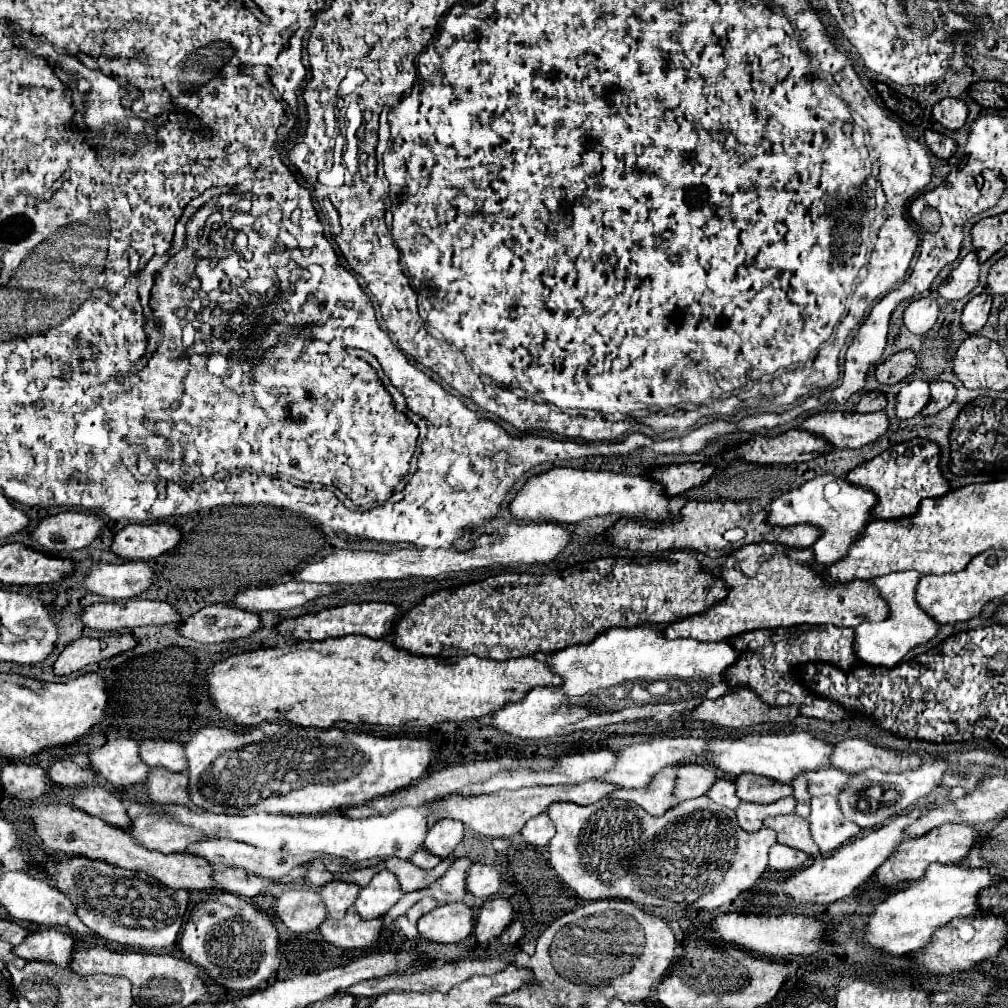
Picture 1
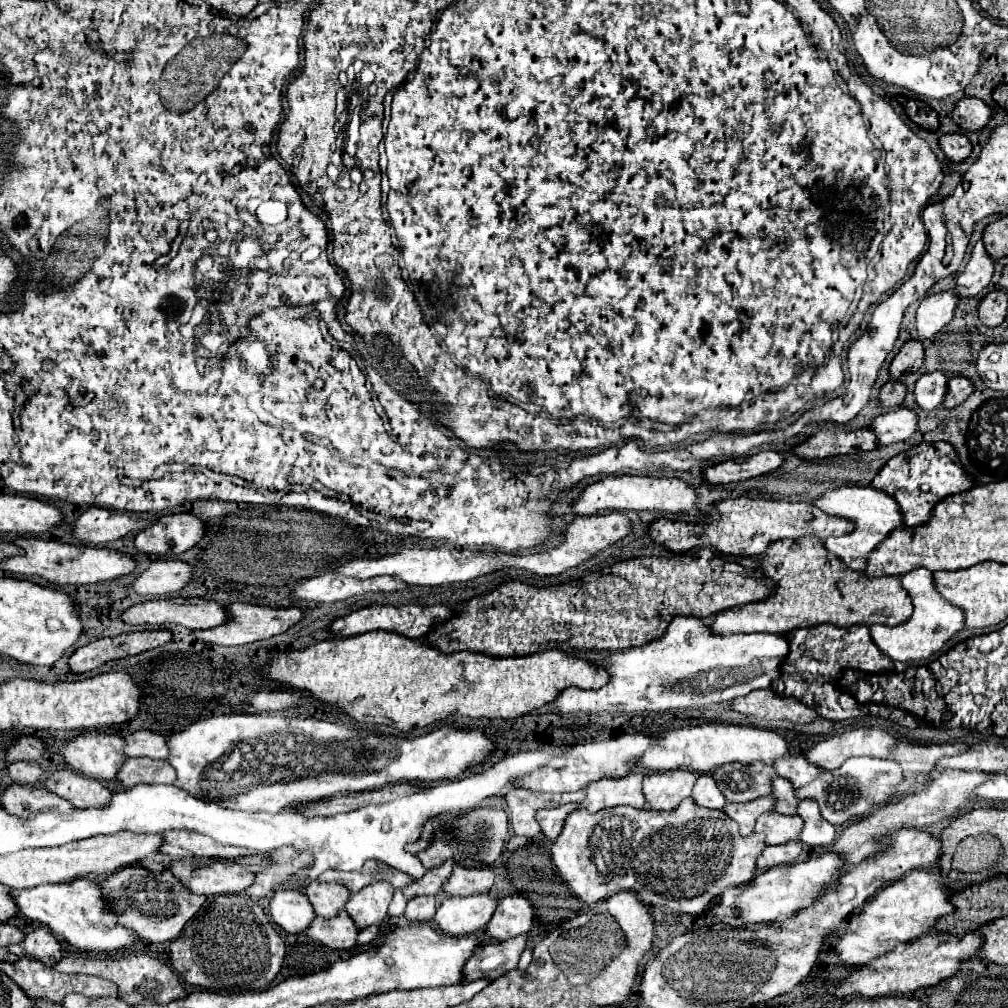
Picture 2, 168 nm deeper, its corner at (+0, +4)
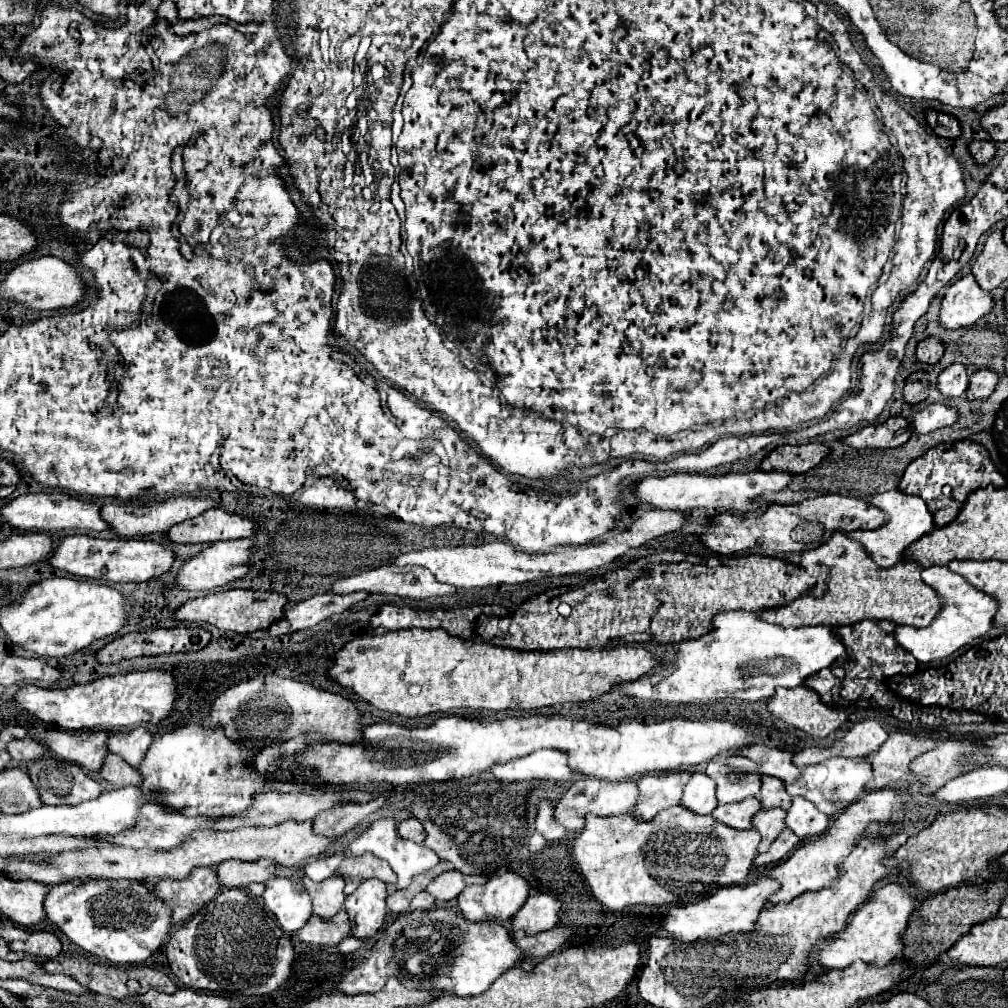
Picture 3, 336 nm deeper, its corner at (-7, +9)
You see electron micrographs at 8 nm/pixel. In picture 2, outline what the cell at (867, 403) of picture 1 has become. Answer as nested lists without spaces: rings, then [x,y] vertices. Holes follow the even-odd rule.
[[[887,382],[887,384],[881,388],[881,394],[879,394],[881,408],[883,408],[885,412],[889,412],[891,408],[901,406],[903,400],[905,400],[905,394],[907,394],[907,388],[905,388],[901,382]]]

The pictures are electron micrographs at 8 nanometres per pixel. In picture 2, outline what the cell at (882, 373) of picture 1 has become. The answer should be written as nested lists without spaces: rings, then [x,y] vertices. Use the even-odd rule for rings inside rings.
[[[919,340],[905,342],[903,348],[899,350],[899,354],[891,362],[891,368],[889,368],[891,376],[901,378],[907,372],[917,372],[923,364],[923,356],[925,356],[925,350],[923,350],[923,344]]]

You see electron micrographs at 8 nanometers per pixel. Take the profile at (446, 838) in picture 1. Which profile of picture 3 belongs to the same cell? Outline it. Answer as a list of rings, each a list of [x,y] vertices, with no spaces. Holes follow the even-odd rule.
[[[410,817],[410,819],[406,819],[406,821],[400,821],[400,827],[398,827],[398,831],[400,831],[400,835],[404,837],[404,839],[412,839],[414,843],[422,843],[424,841],[424,827],[422,827],[422,823],[420,821],[416,821],[414,817]]]

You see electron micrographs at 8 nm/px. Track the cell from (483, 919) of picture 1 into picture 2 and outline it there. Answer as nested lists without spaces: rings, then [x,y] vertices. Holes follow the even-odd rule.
[[[507,896],[499,900],[497,912],[487,924],[487,932],[497,940],[509,940],[527,934],[533,926],[533,904],[523,896]]]

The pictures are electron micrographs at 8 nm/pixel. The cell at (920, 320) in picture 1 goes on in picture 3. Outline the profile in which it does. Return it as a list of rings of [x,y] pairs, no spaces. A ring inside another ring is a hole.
[[[972,273],[948,287],[940,303],[940,325],[944,329],[970,327],[992,309],[992,295],[982,291]]]

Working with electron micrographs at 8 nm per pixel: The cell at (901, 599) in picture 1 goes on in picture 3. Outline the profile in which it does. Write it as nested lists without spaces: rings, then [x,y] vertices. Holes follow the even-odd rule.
[[[940,565],[922,569],[922,581],[926,585],[930,585],[936,591],[936,595],[940,597],[940,601],[942,601],[940,611],[936,613],[936,617],[932,619],[932,623],[928,627],[922,627],[922,629],[896,627],[896,631],[894,631],[894,637],[900,643],[900,647],[904,647],[904,651],[912,653],[920,663],[930,663],[930,661],[950,657],[958,649],[968,647],[972,643],[972,639],[982,637],[992,627],[992,617],[996,613],[996,599],[992,599],[988,593],[978,591],[966,579],[952,573],[948,567],[940,567]]]

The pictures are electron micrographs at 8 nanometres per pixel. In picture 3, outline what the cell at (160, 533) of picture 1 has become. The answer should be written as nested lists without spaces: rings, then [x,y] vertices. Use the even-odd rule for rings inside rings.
[[[216,507],[208,509],[204,515],[198,515],[196,519],[188,519],[170,527],[166,537],[172,543],[214,543],[224,539],[250,537],[254,529],[254,521],[226,513]]]

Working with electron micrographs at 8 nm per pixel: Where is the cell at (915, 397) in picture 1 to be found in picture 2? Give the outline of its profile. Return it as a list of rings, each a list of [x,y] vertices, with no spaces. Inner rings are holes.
[[[943,372],[923,374],[915,384],[915,402],[921,410],[935,410],[947,394],[947,376]]]

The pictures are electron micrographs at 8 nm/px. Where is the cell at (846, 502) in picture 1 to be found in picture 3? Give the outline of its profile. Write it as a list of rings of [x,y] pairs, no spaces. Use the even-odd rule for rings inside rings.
[[[894,489],[894,491],[864,497],[864,501],[872,503],[874,507],[880,507],[880,511],[884,511],[888,515],[888,523],[884,523],[880,529],[874,529],[874,531],[852,531],[852,533],[848,533],[848,537],[856,543],[862,543],[862,547],[866,549],[866,553],[878,567],[892,567],[892,565],[900,563],[902,553],[908,547],[908,543],[920,539],[924,533],[934,529],[934,521],[932,521],[932,515],[930,515],[926,503],[916,495],[906,495],[906,493]]]

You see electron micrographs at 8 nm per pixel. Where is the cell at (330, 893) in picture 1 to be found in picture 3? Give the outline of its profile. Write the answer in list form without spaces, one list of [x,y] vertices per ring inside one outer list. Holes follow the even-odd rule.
[[[332,875],[320,883],[314,883],[308,877],[304,877],[302,883],[312,897],[316,915],[330,919],[332,915],[336,915],[342,909],[346,895],[344,895],[344,879],[340,875]]]

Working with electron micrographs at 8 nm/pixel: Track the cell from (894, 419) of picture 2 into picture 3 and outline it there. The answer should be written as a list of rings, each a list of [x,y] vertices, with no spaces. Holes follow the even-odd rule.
[[[932,403],[928,407],[924,407],[922,411],[914,413],[912,417],[912,433],[914,435],[922,435],[922,433],[930,433],[934,429],[952,425],[958,419],[956,409],[944,405],[944,403]]]

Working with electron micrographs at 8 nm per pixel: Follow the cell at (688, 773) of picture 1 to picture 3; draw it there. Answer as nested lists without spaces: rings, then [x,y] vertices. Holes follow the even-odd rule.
[[[676,771],[676,773],[652,773],[638,779],[640,799],[634,807],[634,815],[638,819],[652,819],[658,811],[668,809],[680,803],[680,795],[688,783],[692,773]]]

